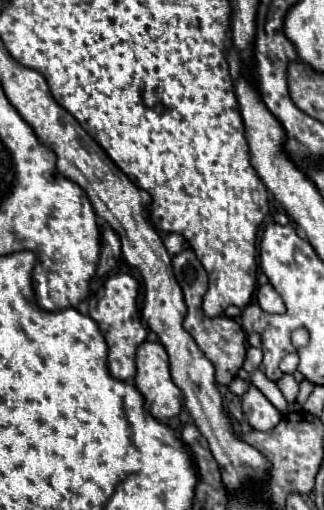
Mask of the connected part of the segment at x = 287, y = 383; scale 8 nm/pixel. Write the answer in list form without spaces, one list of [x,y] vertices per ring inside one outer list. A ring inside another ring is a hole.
[[[283,374],[283,376],[277,380],[277,386],[281,388],[281,392],[283,392],[283,396],[287,398],[287,402],[295,402],[297,392],[299,392],[299,384],[297,384],[297,380],[295,380],[291,374]]]

